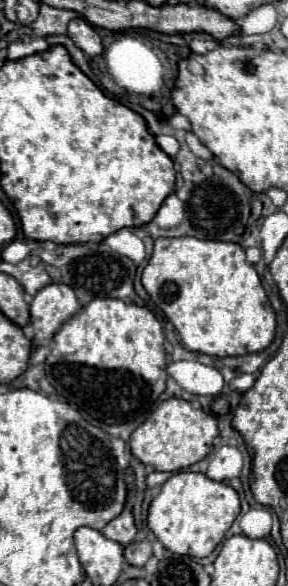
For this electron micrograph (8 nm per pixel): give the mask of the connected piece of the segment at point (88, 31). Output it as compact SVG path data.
M75 18L69 22L67 28L67 36L75 42L77 48L81 48L87 56L97 56L103 52L103 44L101 44L101 36L93 30L93 26L89 22L85 22L83 18Z

